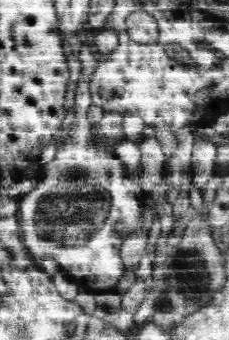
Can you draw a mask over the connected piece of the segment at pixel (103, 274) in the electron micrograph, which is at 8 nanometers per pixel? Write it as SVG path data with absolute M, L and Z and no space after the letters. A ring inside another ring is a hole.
M83 45L77 54L82 71L75 96L73 120L66 137L62 137L57 144L54 159L44 167L36 168L37 186L21 197L17 215L21 240L31 260L41 264L43 258L53 258L65 274L81 280L81 286L93 288L93 292L109 292L117 286L126 270L120 257L123 242L133 234L148 236L150 233L147 192L143 190L143 167L140 164L129 172L122 158L105 154L95 143L89 120L91 100L87 82L96 68L97 60L88 45Z

